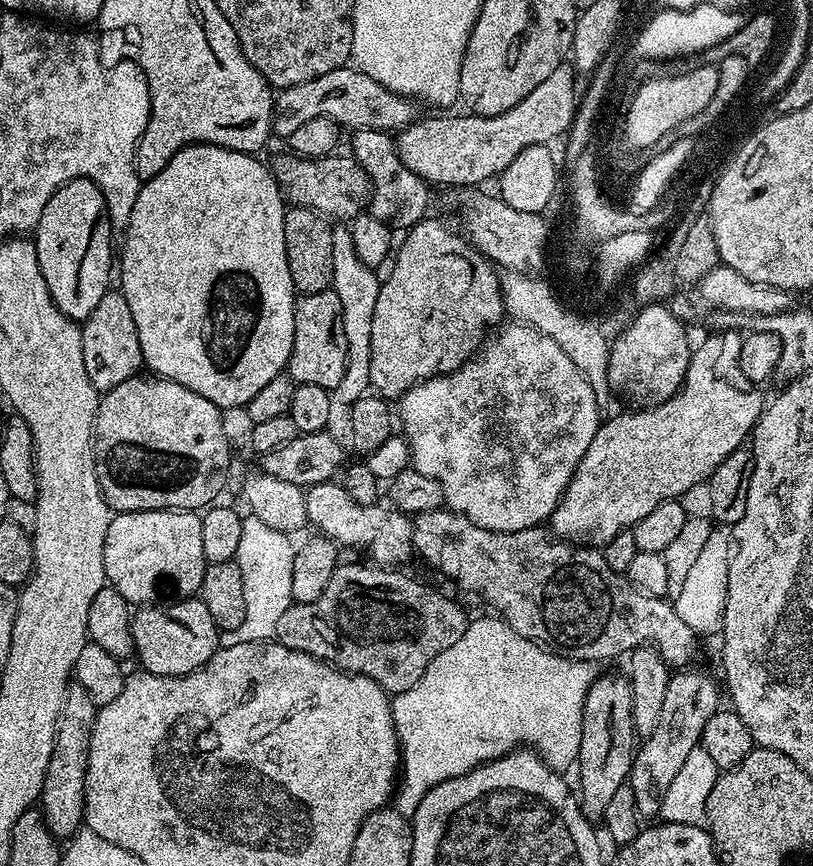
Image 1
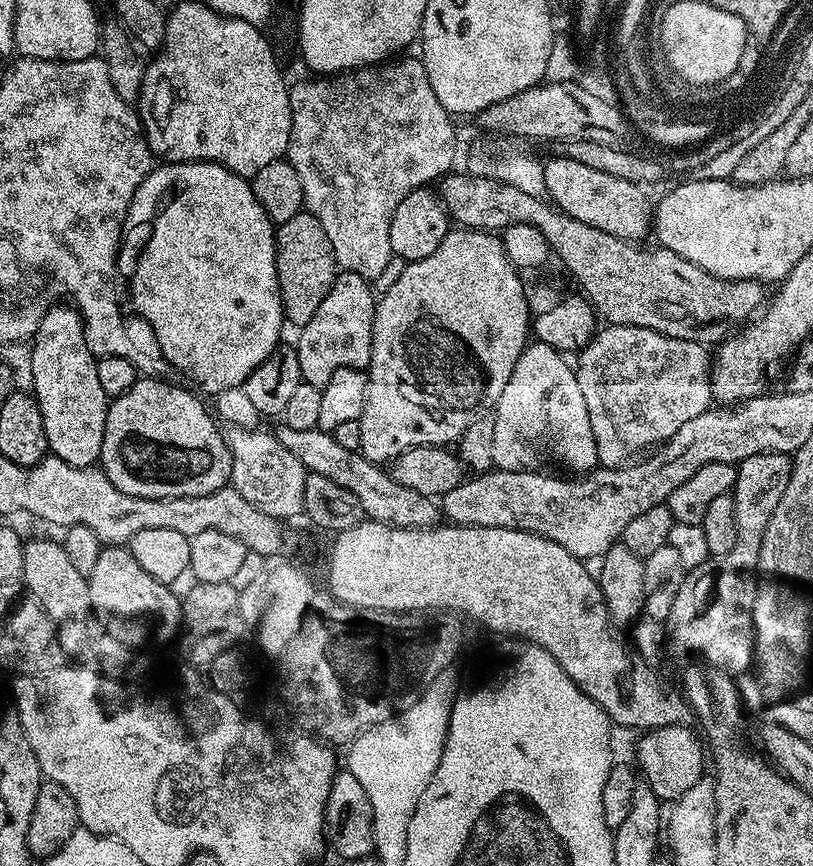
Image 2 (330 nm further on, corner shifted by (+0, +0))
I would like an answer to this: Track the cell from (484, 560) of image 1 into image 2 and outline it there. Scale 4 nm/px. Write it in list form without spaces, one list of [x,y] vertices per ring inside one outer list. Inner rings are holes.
[[[281,423],[275,429],[275,436],[308,472],[322,474],[322,478],[330,478],[330,482],[338,482],[338,486],[346,486],[354,498],[362,506],[365,517],[383,524],[391,524],[394,528],[430,528],[441,519],[442,509],[435,499],[426,494],[418,494],[418,490],[409,490],[394,482],[394,478],[381,465],[370,462],[362,453],[346,450],[346,446],[332,437],[331,432],[323,432],[314,427],[310,430],[290,430],[290,426]]]

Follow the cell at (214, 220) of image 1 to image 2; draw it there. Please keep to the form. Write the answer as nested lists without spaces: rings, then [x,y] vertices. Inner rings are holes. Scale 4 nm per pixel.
[[[185,160],[183,164],[167,162],[153,167],[148,177],[138,186],[134,198],[128,207],[128,217],[124,219],[125,229],[131,232],[148,231],[148,241],[136,260],[136,269],[132,272],[132,308],[148,323],[160,352],[185,376],[197,384],[197,389],[205,388],[209,394],[222,390],[230,390],[243,386],[246,378],[270,358],[270,354],[281,343],[280,331],[286,328],[284,307],[278,286],[278,270],[276,269],[276,228],[271,218],[262,210],[262,202],[254,194],[251,183],[245,177],[234,174],[221,164],[210,164],[207,160]]]

